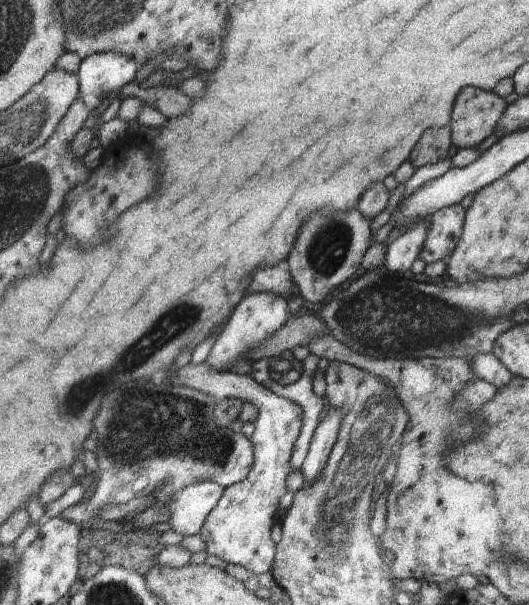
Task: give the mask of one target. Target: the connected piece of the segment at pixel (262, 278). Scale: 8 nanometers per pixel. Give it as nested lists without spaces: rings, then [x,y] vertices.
[[[280,266],[270,268],[260,268],[254,276],[252,276],[249,284],[249,292],[261,293],[264,291],[272,291],[282,295],[290,300],[290,292],[292,292],[292,283],[294,283],[291,272],[282,270]]]

